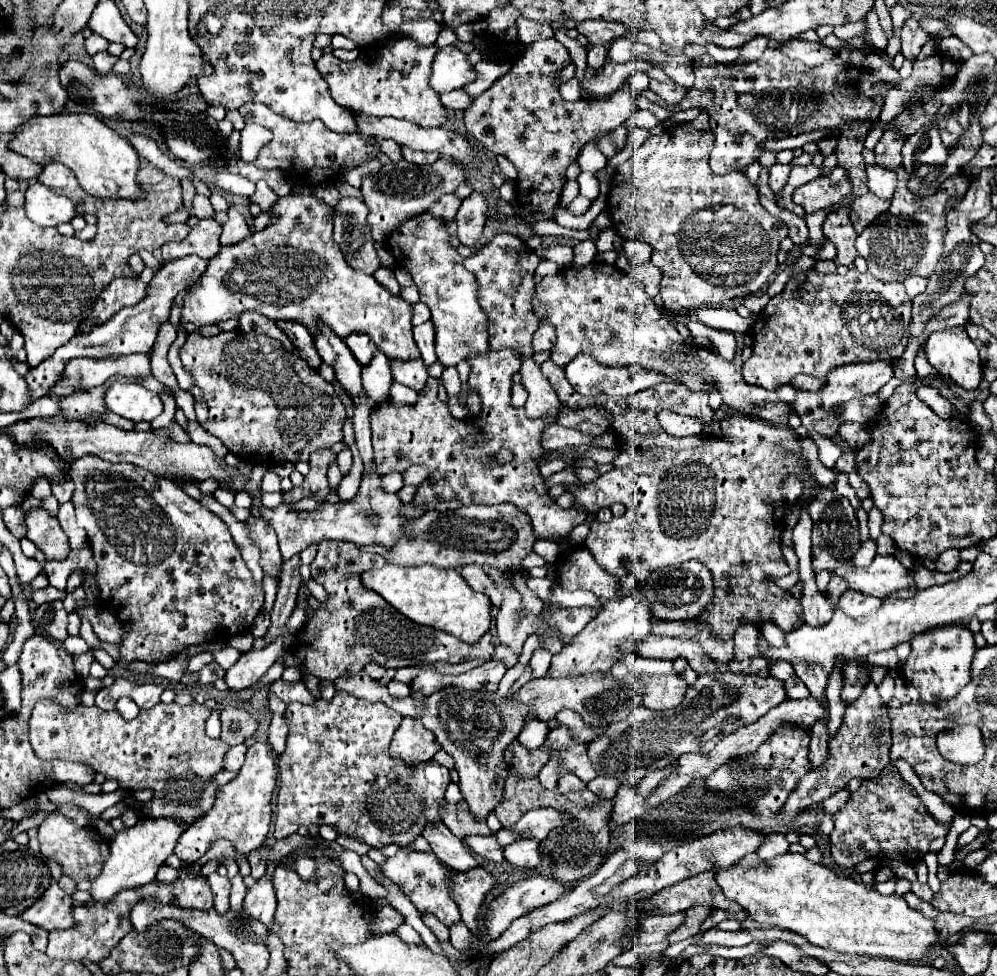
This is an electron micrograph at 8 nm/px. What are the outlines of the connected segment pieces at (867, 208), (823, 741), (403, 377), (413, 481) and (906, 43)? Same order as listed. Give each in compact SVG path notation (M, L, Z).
M871 191L865 193L865 195L861 195L861 197L855 197L853 207L851 207L851 223L855 225L855 231L861 233L883 211L887 211L887 207L889 207L889 201L881 201Z
M827 717L817 721L811 727L809 761L811 761L813 769L819 769L819 765L823 765L823 761L827 761Z
M415 359L415 361L389 361L389 367L391 367L393 379L397 379L397 383L407 385L415 391L421 391L427 377L429 377L421 359Z
M413 465L403 473L405 485L419 485L423 479L427 479L427 469L421 467L421 465Z
M913 17L905 21L903 31L901 31L901 41L903 41L903 55L907 59L915 59L921 51L921 47L925 45L925 41L929 39L929 33L921 29L919 21L915 21Z

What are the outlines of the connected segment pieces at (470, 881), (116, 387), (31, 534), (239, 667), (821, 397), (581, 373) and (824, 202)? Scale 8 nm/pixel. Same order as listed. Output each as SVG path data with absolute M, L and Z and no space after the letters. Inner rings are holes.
M481 867L469 869L467 873L455 873L449 869L449 885L453 901L459 907L461 921L479 933L479 909L483 905L485 893L497 885L495 877Z
M113 383L105 393L105 405L133 423L153 421L163 413L159 395L137 383Z
M45 509L41 511L31 511L25 519L29 531L27 531L27 539L31 539L37 549L41 549L47 557L47 561L63 561L67 559L71 547L69 547L69 539L63 533L59 521L55 517L51 517Z
M283 635L277 637L263 651L251 649L251 651L243 653L241 659L225 675L227 687L231 691L241 691L241 689L251 687L275 663L275 659L281 657L281 653L283 653L283 639L285 639Z
M877 361L877 363L849 363L849 365L841 365L839 369L833 369L827 377L825 377L825 385L817 391L797 391L795 401L793 401L793 409L795 413L801 417L801 423L809 429L809 431L817 431L825 437L835 437L837 435L837 427L843 423L839 413L835 413L835 407L845 405L849 399L859 399L863 395L871 395L877 393L889 379L893 377L893 365L891 361Z
M581 353L579 357L575 357L567 367L565 367L567 379L573 385L573 389L581 395L615 395L615 397L627 397L633 395L637 391L649 389L653 385L657 385L659 381L665 379L663 373L655 373L653 369L643 369L641 365L625 365L625 367L607 367L597 363L591 355Z
M835 167L827 177L817 177L811 183L801 185L793 193L793 203L805 209L805 213L815 213L821 209L831 209L851 195L851 181L847 171Z

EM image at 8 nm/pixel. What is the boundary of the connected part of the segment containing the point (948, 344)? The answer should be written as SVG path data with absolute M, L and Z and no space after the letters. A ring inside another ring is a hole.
M951 327L931 333L925 345L925 355L937 373L947 375L963 389L977 389L981 383L979 351L961 327Z

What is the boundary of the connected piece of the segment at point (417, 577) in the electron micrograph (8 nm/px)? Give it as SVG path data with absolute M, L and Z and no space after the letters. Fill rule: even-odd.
M385 565L381 569L363 573L361 583L367 589L379 593L389 605L393 605L411 621L447 631L467 643L477 643L489 631L491 601L483 593L473 591L457 569L439 569L435 565L421 567Z

